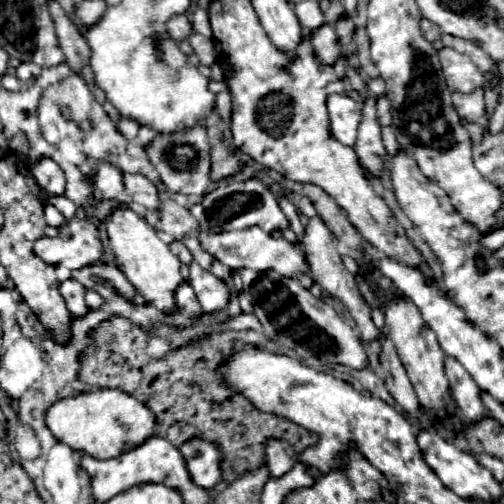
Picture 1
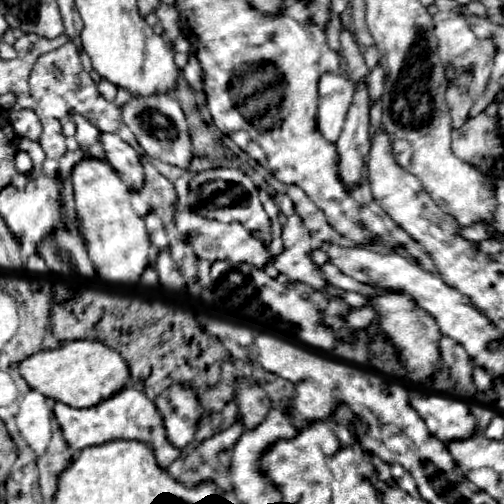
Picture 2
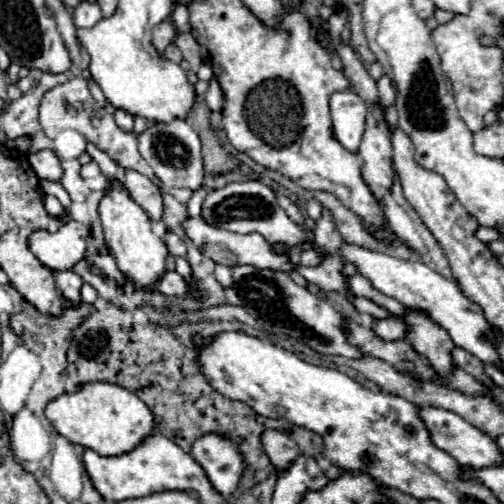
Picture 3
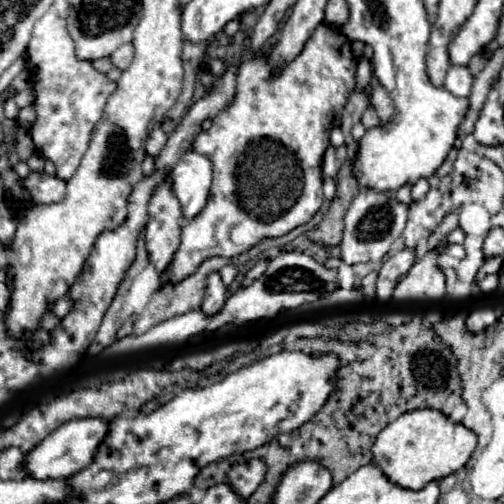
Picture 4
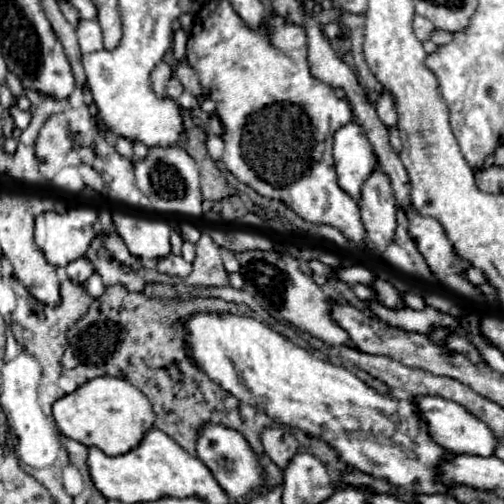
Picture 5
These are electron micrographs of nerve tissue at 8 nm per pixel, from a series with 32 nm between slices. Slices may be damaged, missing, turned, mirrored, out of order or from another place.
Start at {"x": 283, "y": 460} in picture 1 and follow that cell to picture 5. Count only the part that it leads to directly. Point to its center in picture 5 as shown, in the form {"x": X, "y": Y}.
{"x": 279, "y": 446}

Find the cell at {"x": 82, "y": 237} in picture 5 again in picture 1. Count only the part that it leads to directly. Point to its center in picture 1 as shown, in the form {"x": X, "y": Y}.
{"x": 78, "y": 246}

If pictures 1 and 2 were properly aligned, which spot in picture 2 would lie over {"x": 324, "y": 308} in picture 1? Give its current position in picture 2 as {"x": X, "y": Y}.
{"x": 290, "y": 295}

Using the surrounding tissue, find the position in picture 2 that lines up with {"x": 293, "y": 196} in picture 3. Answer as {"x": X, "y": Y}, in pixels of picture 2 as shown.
{"x": 270, "y": 187}

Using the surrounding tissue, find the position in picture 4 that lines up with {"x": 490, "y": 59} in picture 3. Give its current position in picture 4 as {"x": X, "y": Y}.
{"x": 50, "y": 107}

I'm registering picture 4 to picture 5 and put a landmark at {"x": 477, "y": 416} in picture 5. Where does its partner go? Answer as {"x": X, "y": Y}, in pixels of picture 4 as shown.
{"x": 50, "y": 434}

